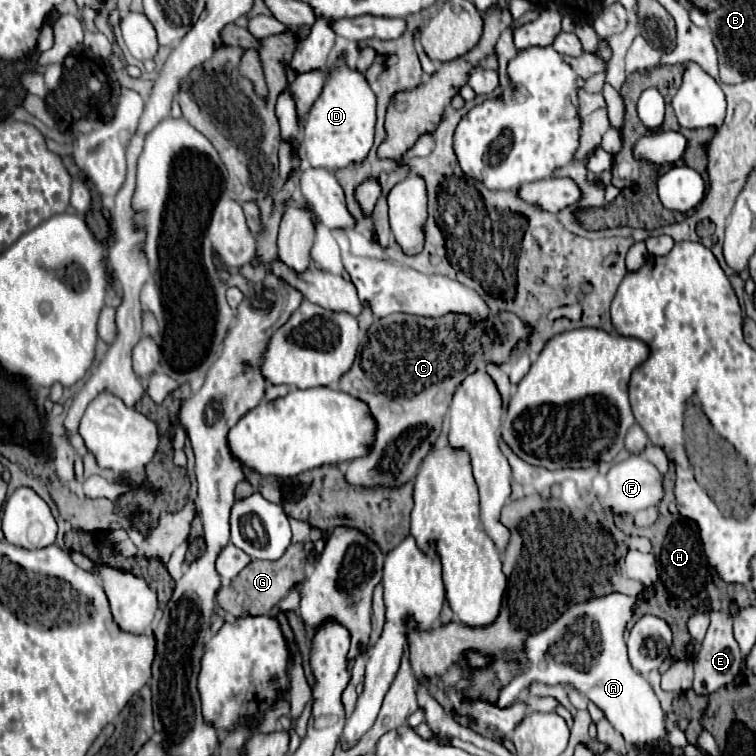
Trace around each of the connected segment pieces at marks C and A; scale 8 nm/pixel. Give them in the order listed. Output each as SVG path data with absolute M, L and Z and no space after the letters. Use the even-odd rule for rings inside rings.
M393 313L385 319L375 321L373 327L375 329L369 331L369 337L365 337L369 339L369 375L363 369L361 355L357 355L353 367L339 381L341 391L349 393L351 397L363 401L369 407L369 413L377 425L375 441L369 449L369 455L349 461L345 479L353 487L401 487L415 477L423 457L429 453L437 437L443 435L447 405L451 403L453 391L459 385L459 381L463 381L463 377L473 373L477 367L483 367L487 361L503 363L505 359L509 359L513 345L519 339L527 339L529 329L513 313L501 313L499 317L491 317L489 321L479 323L475 327L467 321L467 317L457 313L449 313L447 317L439 319Z
M609 593L605 597L593 597L585 603L575 603L547 629L527 637L523 643L523 655L527 657L529 663L527 675L531 677L531 681L539 681L545 685L575 687L581 695L585 695L591 703L595 703L605 713L609 723L623 735L623 739L629 745L645 749L665 741L665 727L663 727L665 713L649 681L643 675L639 675L627 659L625 625L633 617L635 601L637 601L635 597L623 593ZM577 617L597 621L595 631L599 639L587 639L587 651L581 651L573 657L563 655L559 661L553 661L549 647L565 633L565 627L573 623Z

